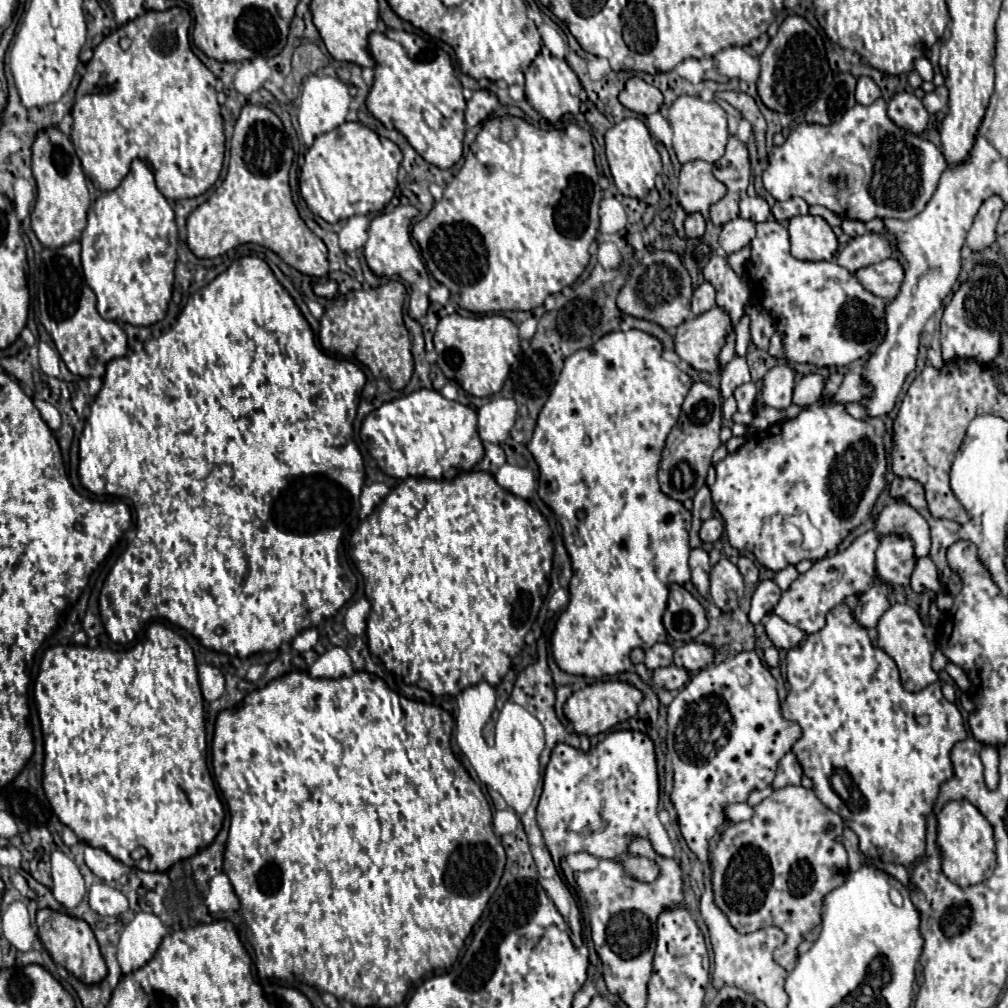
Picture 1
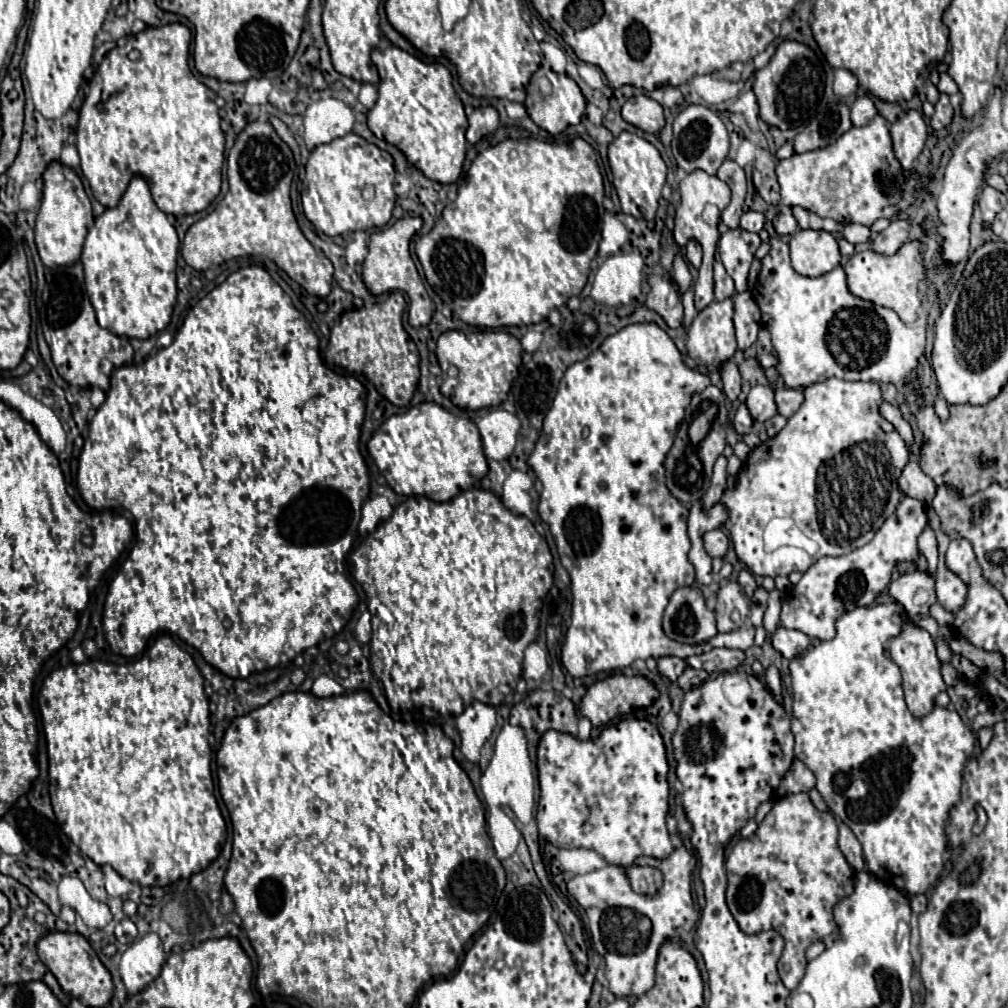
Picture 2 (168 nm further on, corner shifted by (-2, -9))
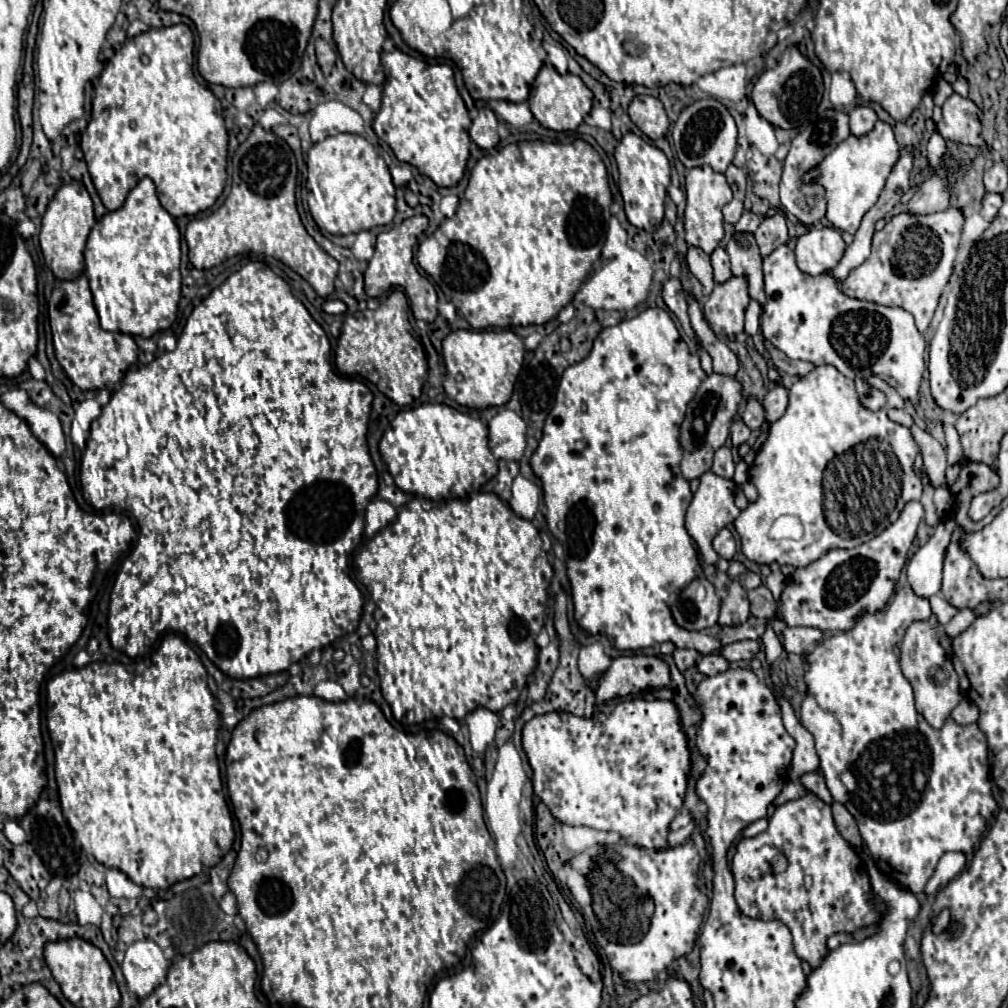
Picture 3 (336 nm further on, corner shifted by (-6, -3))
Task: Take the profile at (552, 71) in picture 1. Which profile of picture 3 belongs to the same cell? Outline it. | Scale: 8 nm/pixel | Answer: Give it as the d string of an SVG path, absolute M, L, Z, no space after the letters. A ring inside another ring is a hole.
M546 63L534 81L528 105L542 127L552 131L574 131L592 109L592 91L582 83L580 77L572 73L560 75L550 63Z

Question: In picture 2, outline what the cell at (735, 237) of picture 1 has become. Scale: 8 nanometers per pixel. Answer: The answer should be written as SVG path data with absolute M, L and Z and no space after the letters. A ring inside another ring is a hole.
M728 229L718 243L718 253L720 259L728 271L728 275L734 279L736 293L746 291L746 279L748 279L748 269L752 265L754 253L760 247L760 235L750 233L744 229Z

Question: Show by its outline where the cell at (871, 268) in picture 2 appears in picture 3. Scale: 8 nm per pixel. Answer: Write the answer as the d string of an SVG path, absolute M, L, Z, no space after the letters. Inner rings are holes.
M948 207L928 215L894 215L882 231L874 233L872 255L840 285L842 293L886 307L902 307L914 315L918 331L924 333L936 311L940 293L952 273L962 225L964 213L958 207ZM896 247L900 249L900 265L896 263L894 255Z

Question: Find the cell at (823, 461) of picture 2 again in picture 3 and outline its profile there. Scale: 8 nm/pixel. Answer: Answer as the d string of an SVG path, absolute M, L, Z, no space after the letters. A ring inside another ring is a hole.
M820 365L810 375L800 377L788 391L786 413L770 425L770 435L762 449L758 451L754 465L750 469L750 479L758 489L758 501L750 503L734 521L740 535L742 553L756 563L770 565L772 561L780 565L806 567L822 553L834 547L854 547L866 543L890 527L904 505L912 499L920 499L922 483L914 473L914 457L918 445L908 427L898 425L888 419L888 409L902 409L904 399L878 377L868 379L870 387L880 389L886 395L886 405L880 411L866 409L856 393L854 381L846 379L836 367ZM782 515L796 515L804 527L804 539L782 539L774 541L768 537L768 529Z

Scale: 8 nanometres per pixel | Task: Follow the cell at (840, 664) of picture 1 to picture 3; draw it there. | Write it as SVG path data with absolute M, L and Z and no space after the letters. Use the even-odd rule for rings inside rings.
M906 585L894 593L886 609L874 615L866 613L854 629L822 641L808 653L808 669L804 673L808 695L800 713L802 725L814 735L820 771L834 801L842 803L856 819L862 841L882 875L914 895L924 891L944 853L974 853L998 809L990 783L988 745L978 725L958 725L948 719L942 729L930 727L914 709L912 687L900 671L896 643L914 619L928 619L930 615L928 599L918 597Z

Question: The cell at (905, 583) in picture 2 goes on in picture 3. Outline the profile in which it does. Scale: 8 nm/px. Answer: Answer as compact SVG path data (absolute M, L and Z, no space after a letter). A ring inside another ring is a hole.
M946 515L934 535L930 537L930 541L926 545L922 545L910 565L906 567L906 573L908 573L908 583L914 587L916 595L922 595L922 597L932 597L940 591L940 585L942 585L942 561L944 561L944 551L950 543L950 537L952 537L952 531L954 531L954 517L952 515Z

